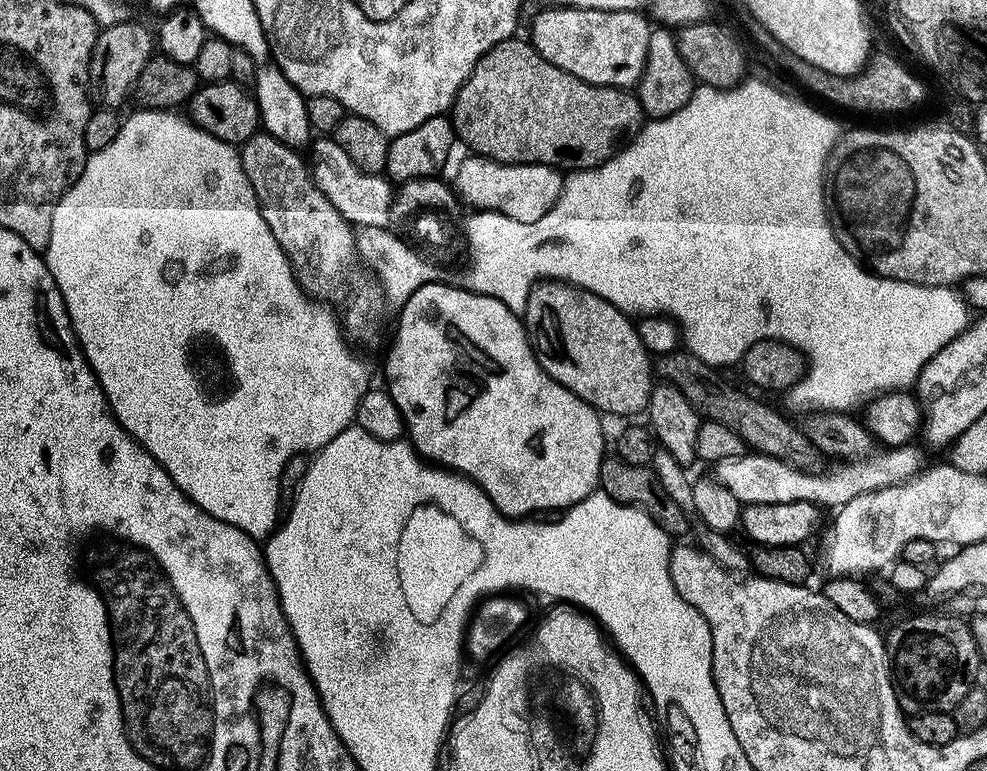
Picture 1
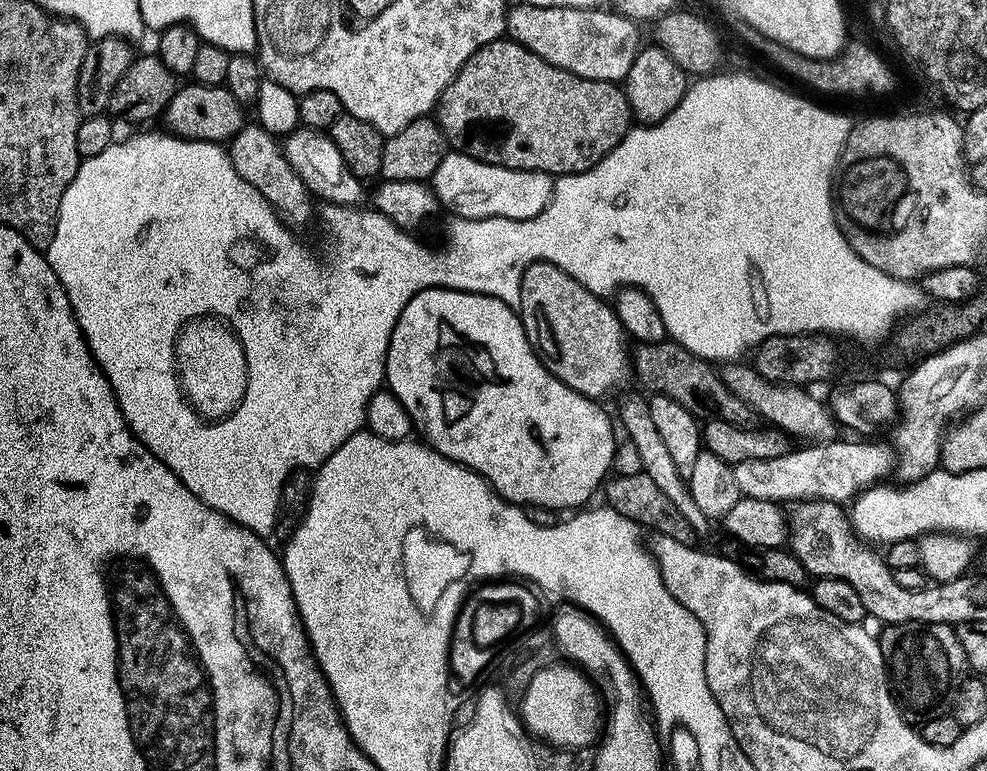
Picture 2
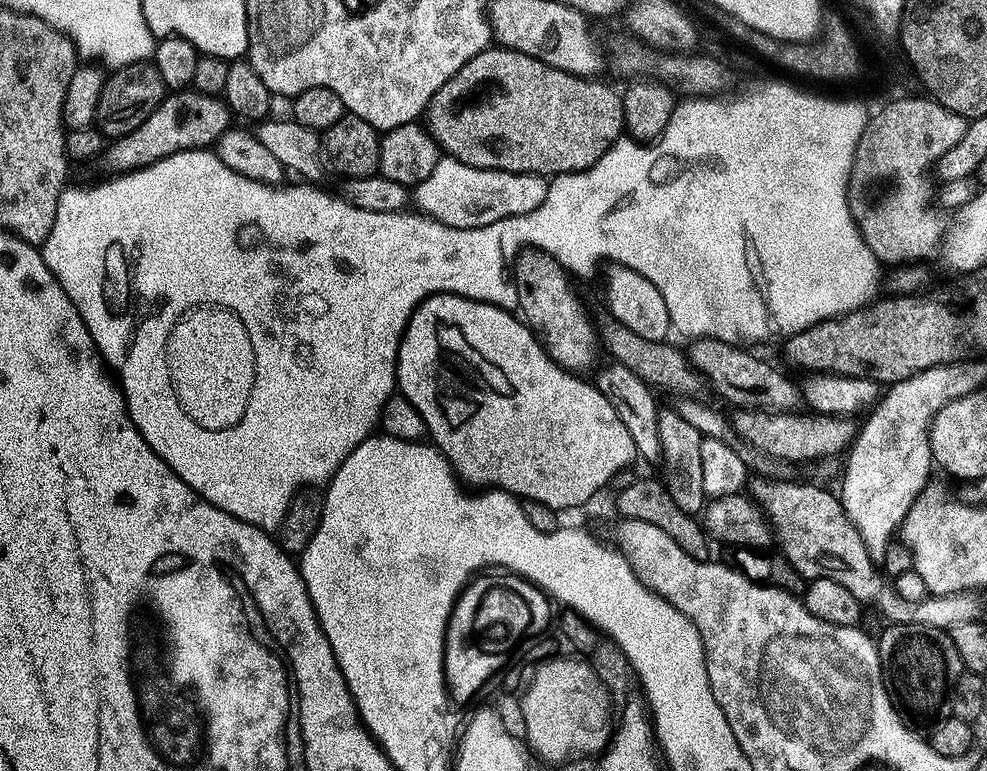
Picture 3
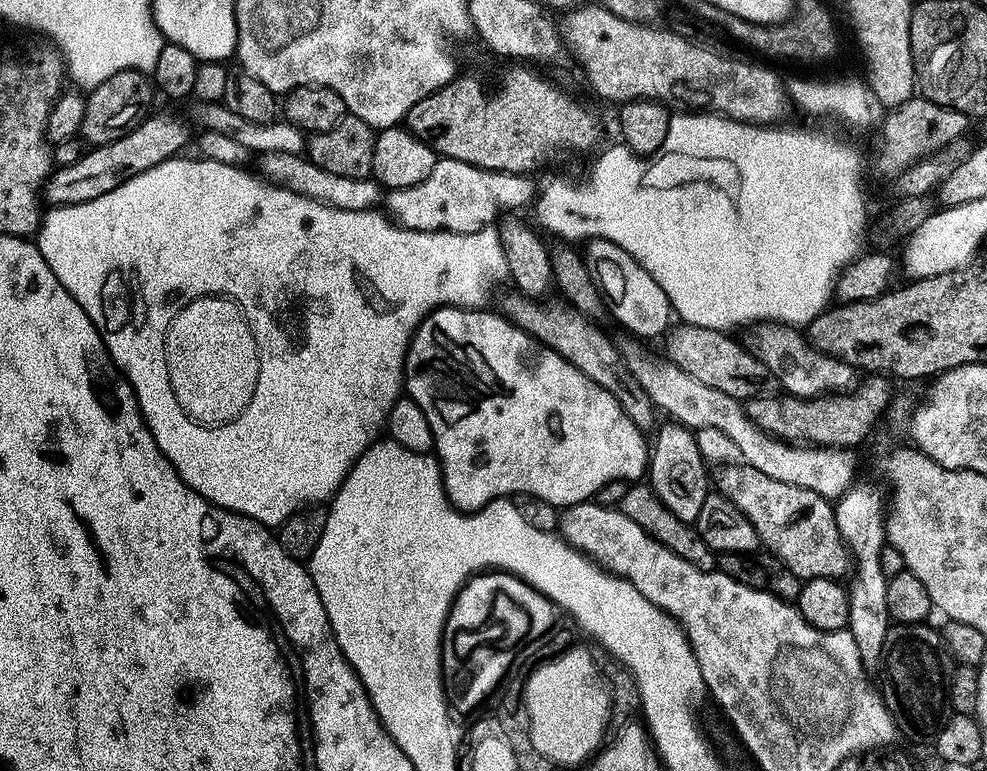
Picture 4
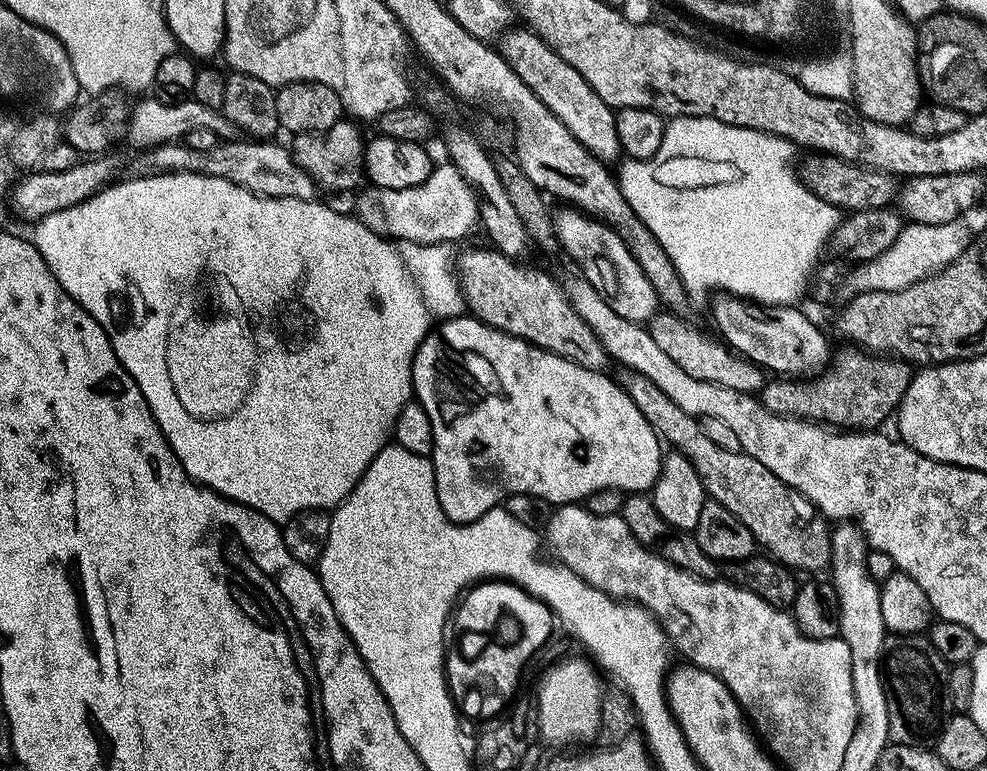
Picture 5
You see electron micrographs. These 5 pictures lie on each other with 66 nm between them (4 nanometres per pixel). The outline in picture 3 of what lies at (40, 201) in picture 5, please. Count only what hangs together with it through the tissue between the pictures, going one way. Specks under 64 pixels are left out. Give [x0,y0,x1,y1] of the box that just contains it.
[102,90,234,173]

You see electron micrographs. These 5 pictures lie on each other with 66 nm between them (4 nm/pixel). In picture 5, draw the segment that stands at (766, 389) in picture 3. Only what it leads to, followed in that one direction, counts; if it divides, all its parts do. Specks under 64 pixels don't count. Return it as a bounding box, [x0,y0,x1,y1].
[646,310,766,393]

